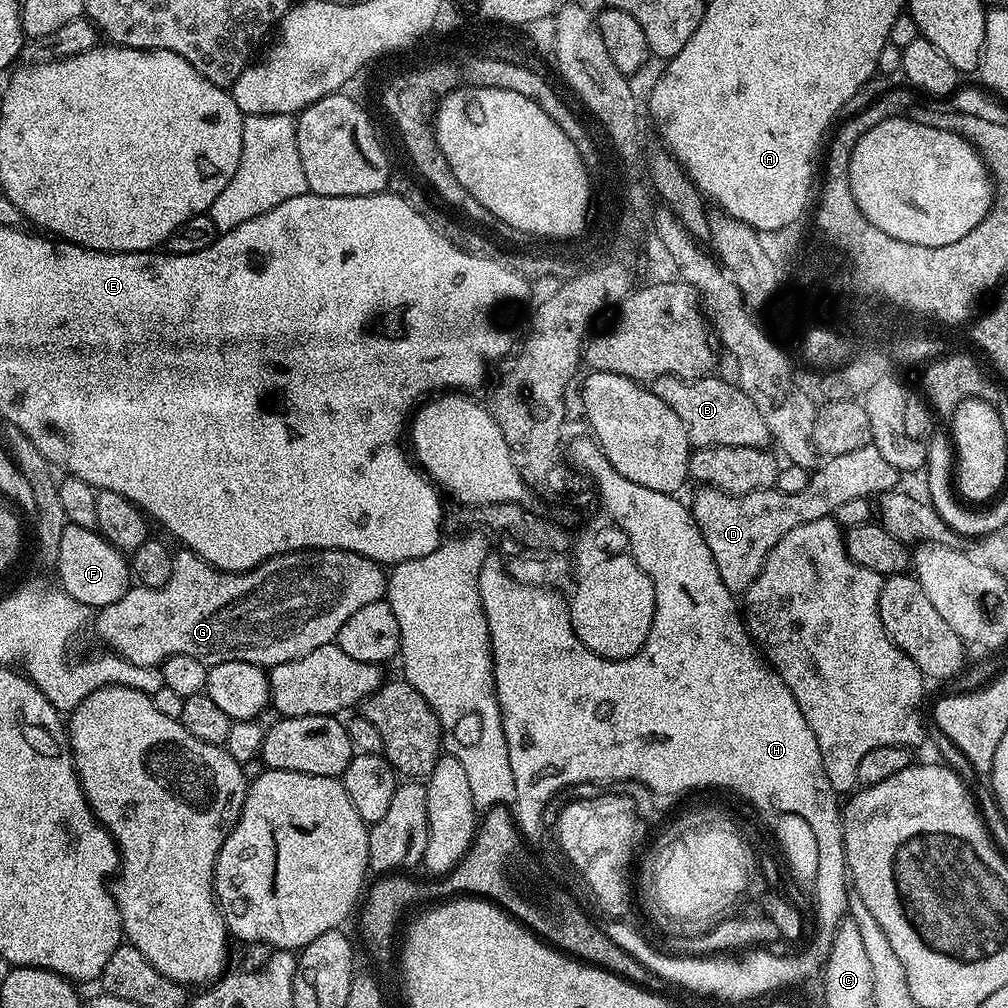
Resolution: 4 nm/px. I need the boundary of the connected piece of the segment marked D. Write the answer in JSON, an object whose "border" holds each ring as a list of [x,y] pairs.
{"border":[[[869,443],[858,450],[850,450],[850,454],[827,457],[809,475],[806,490],[801,490],[798,494],[779,492],[773,486],[745,496],[731,496],[729,492],[717,488],[700,486],[695,489],[696,497],[690,500],[690,507],[692,516],[698,522],[698,530],[702,530],[702,538],[706,538],[706,546],[710,546],[710,554],[714,554],[714,566],[718,566],[718,574],[722,582],[726,582],[726,590],[730,590],[733,594],[743,594],[758,578],[770,550],[774,550],[774,546],[778,546],[778,542],[786,534],[790,534],[794,526],[802,526],[806,522],[818,522],[818,518],[832,516],[838,510],[838,506],[846,502],[854,502],[854,498],[863,496],[876,498],[882,492],[891,492],[899,485],[896,484],[899,480],[902,480],[902,473],[894,466],[890,466],[890,462],[882,458],[882,453]]]}

